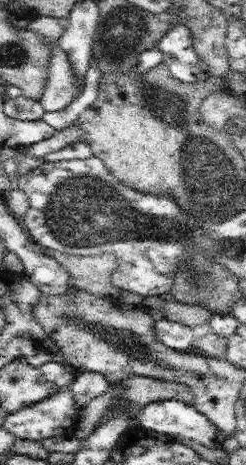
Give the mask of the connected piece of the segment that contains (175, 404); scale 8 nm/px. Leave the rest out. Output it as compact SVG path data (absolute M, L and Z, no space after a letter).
M175 398L156 400L145 405L136 415L145 431L170 434L173 438L193 440L215 449L222 448L218 429L192 404Z

